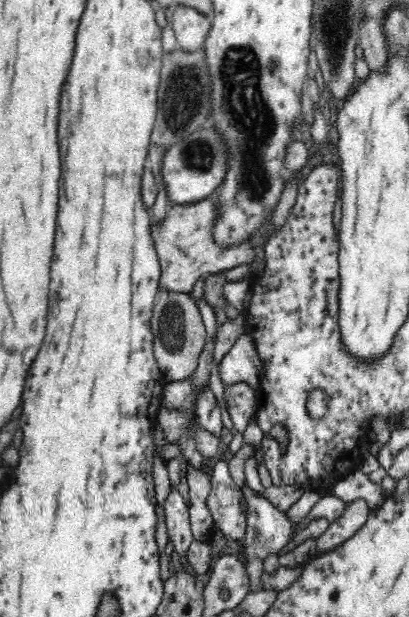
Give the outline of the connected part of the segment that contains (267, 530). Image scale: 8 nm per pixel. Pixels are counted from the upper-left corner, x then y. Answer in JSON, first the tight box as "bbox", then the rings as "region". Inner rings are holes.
{"bbox":[242,487,301,593],"region":[[[250,487],[243,488],[243,496],[247,500],[248,514],[247,527],[245,528],[245,535],[242,539],[244,544],[244,564],[246,570],[250,572],[251,589],[250,593],[258,590],[258,578],[260,572],[263,570],[263,561],[270,555],[278,553],[294,536],[294,532],[300,528],[301,522],[293,522],[287,513],[280,512],[270,501],[264,499],[262,494],[255,494]]]}

